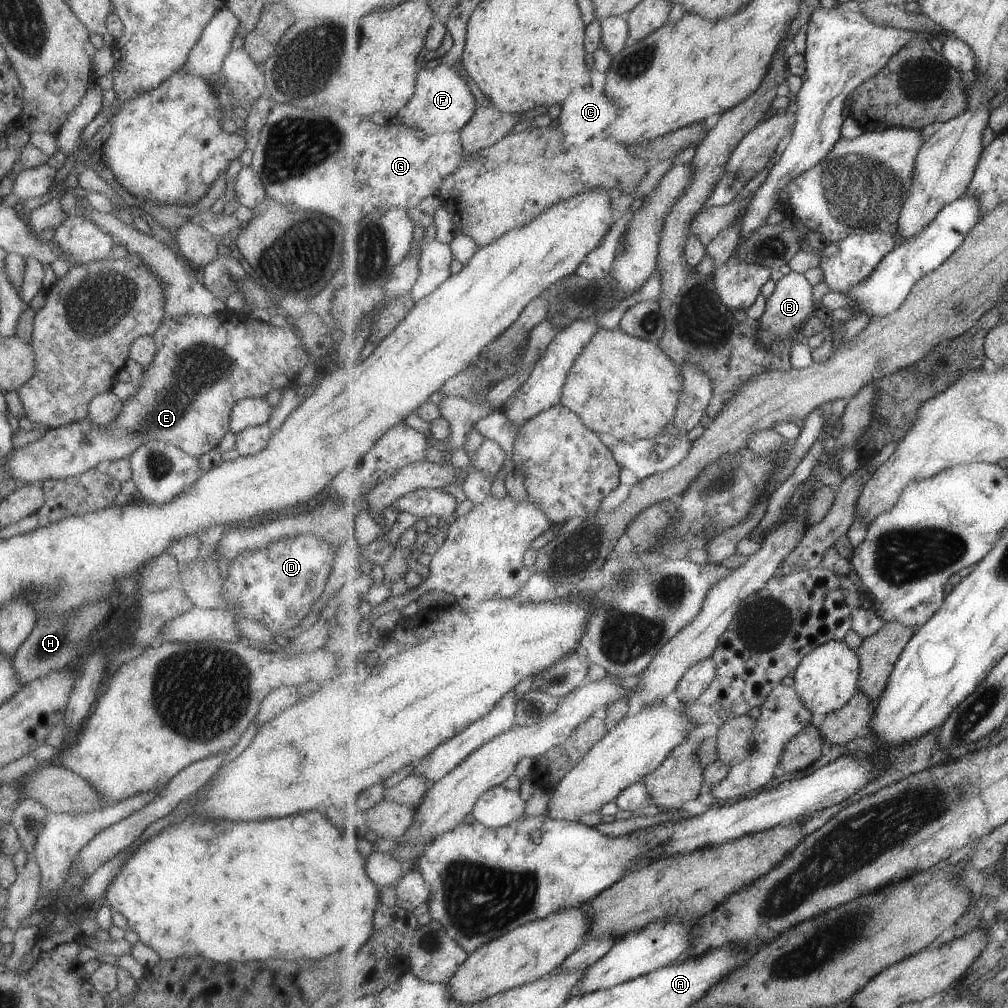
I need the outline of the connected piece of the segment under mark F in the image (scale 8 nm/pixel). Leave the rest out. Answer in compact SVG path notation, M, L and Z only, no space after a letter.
M440 61L421 66L415 92L396 117L405 126L427 131L429 134L460 132L471 122L477 108L476 96L473 96L472 88L469 88L469 83L463 75L463 71Z

